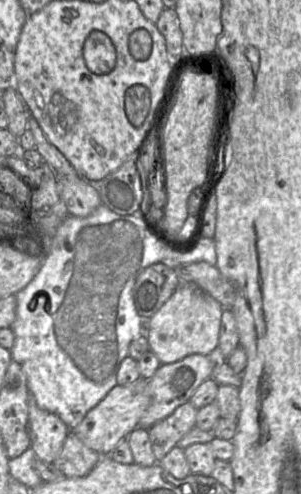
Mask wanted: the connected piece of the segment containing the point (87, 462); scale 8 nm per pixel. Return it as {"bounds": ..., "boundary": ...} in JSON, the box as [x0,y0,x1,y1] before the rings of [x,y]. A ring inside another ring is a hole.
{"bounds":[54,431,102,478],"boundary":[[[70,431],[54,466],[67,478],[84,477],[102,459],[102,455],[88,448],[73,431]]]}

